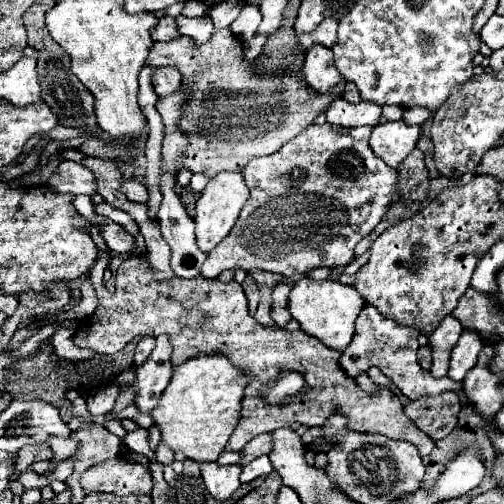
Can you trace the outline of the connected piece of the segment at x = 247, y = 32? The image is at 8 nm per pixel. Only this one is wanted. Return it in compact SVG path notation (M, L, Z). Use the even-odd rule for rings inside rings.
M246 6L246 8L242 8L240 16L232 22L230 30L236 36L240 36L240 40L250 40L256 34L260 22L262 22L262 14L260 14L258 6Z

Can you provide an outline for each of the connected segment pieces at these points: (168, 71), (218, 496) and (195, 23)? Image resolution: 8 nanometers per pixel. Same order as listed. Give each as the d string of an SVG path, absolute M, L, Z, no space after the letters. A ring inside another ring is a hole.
M172 66L166 68L158 68L154 74L154 90L158 94L158 98L174 94L180 88L180 72Z
M216 462L200 464L204 484L216 502L226 502L240 486L236 466L216 466Z
M178 16L176 18L178 30L182 36L190 36L196 42L206 42L210 38L210 34L214 32L212 20L210 18L186 18L186 16Z

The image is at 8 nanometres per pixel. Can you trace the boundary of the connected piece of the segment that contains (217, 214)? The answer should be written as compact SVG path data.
M222 172L206 184L206 188L202 190L202 194L196 202L196 216L194 216L196 242L202 252L210 252L216 244L222 242L224 236L228 236L228 232L232 230L246 200L248 200L248 188L246 188L244 176L240 172Z

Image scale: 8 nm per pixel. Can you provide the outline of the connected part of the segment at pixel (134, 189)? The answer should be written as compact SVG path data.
M120 180L120 190L132 200L132 202L148 202L148 192L138 180Z

